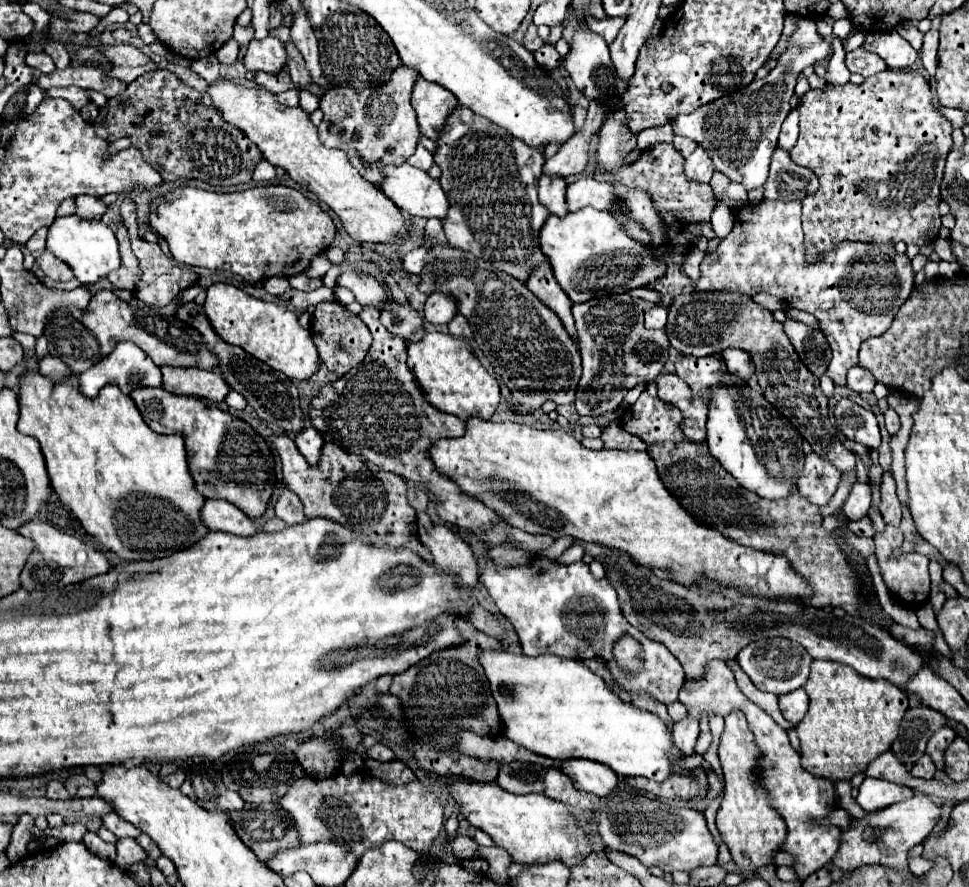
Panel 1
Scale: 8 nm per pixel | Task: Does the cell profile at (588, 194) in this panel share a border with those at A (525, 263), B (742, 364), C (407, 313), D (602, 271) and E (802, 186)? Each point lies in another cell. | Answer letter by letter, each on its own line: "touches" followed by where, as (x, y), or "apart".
A: apart
B: apart
C: apart
D: touches (592, 208)
E: apart

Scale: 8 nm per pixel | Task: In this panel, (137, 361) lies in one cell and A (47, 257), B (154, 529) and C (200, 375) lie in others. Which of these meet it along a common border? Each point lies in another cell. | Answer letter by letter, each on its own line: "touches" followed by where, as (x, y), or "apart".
A: apart
B: touches (99, 390)
C: touches (161, 376)

